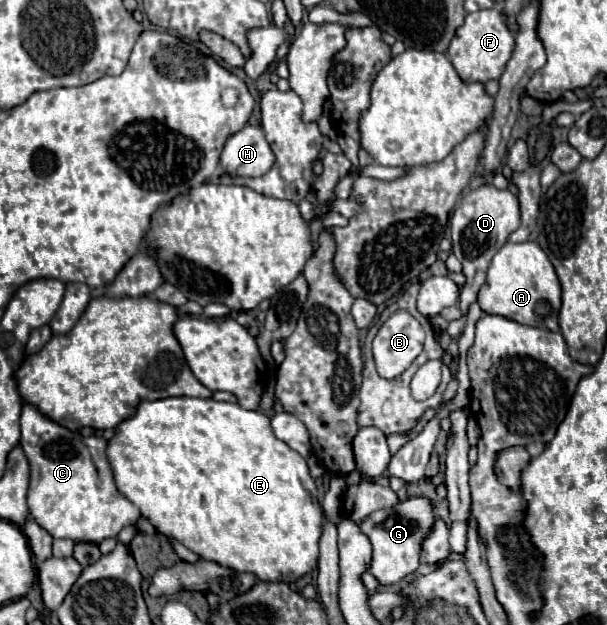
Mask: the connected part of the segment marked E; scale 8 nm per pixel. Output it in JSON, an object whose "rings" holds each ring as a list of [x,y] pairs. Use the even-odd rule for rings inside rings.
{"rings":[[[168,397],[158,401],[142,401],[138,405],[138,413],[116,427],[116,435],[108,441],[108,459],[114,471],[114,481],[118,491],[128,497],[134,505],[138,505],[142,517],[146,517],[162,535],[170,535],[184,543],[190,551],[200,555],[202,559],[220,563],[240,573],[252,573],[260,581],[284,581],[292,583],[302,575],[316,569],[318,563],[318,539],[322,535],[322,521],[324,513],[316,499],[316,483],[310,477],[306,459],[292,451],[284,441],[276,439],[270,427],[270,419],[264,413],[242,409],[238,403],[220,403],[214,399],[194,399],[194,397]]]}

